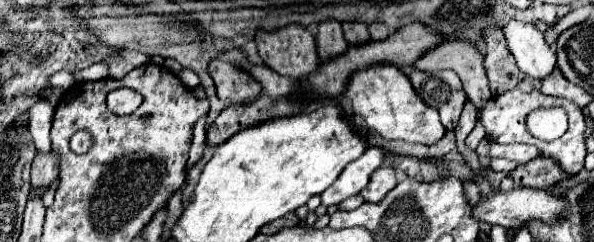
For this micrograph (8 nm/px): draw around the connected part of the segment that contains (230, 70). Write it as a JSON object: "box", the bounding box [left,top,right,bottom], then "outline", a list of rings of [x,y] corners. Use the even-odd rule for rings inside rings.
{"box":[209,61,261,105],"outline":[[[209,61],[209,75],[215,81],[217,97],[227,105],[253,101],[261,93],[261,85],[257,85],[257,81],[253,81],[245,69],[237,69],[233,61]]]}

